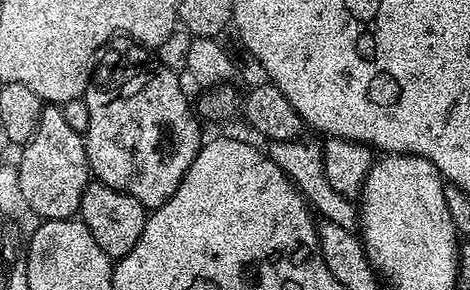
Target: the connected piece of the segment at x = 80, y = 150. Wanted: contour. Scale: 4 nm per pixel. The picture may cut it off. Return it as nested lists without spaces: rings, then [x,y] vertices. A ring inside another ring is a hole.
[[[44,107],[37,130],[28,144],[22,145],[23,157],[17,160],[22,197],[31,214],[40,221],[69,220],[79,211],[79,203],[89,181],[91,167],[87,164],[84,133],[65,126],[62,107]]]

